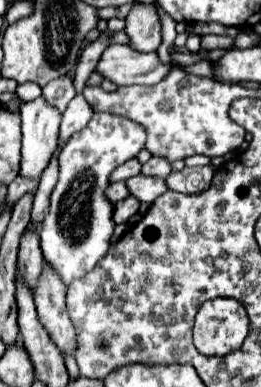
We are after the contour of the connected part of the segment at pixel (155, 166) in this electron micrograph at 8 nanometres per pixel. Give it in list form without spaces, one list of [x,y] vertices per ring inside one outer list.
[[[153,156],[153,158],[141,168],[141,174],[143,174],[143,176],[167,178],[169,172],[171,172],[171,164],[169,164],[165,158],[157,158],[157,156]]]

